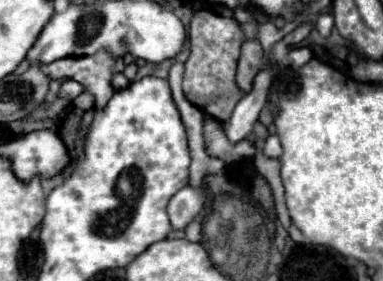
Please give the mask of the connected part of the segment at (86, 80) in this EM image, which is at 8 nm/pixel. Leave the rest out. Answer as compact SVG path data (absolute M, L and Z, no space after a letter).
M106 51L96 53L92 57L64 57L52 63L42 63L40 69L50 79L74 79L78 81L84 91L92 93L96 97L96 107L104 107L108 99L114 95L114 89L110 85L112 79L112 65L114 57Z

